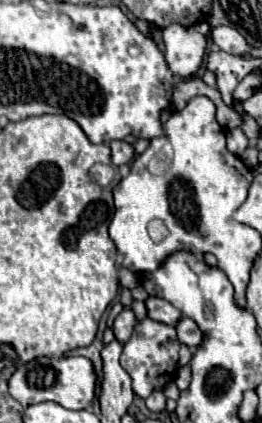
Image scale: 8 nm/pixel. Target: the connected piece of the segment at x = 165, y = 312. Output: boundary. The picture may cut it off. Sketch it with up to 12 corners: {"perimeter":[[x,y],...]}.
{"perimeter":[[148,296],[148,318],[174,326],[182,316],[170,302]]}

